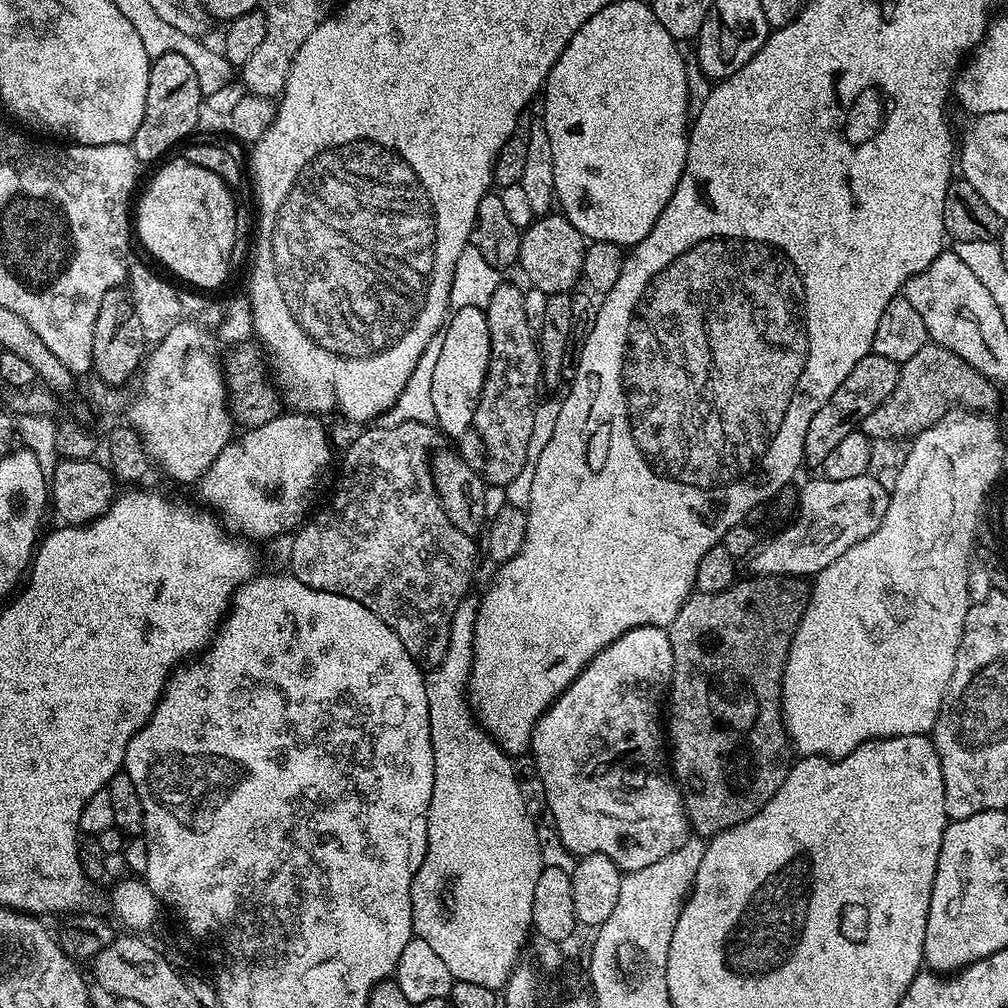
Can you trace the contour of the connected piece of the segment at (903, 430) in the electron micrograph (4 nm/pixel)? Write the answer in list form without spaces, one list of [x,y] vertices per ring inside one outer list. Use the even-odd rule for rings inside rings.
[[[929,342],[922,346],[922,350],[918,350],[918,354],[914,354],[914,358],[900,365],[894,390],[890,390],[890,396],[882,402],[882,406],[878,406],[878,410],[866,414],[859,431],[873,442],[896,440],[899,436],[912,438],[916,433],[944,419],[955,409],[952,407],[956,403],[960,403],[964,410],[992,410],[988,408],[995,406],[996,392],[997,385],[978,374],[978,370],[962,362],[941,344]]]

